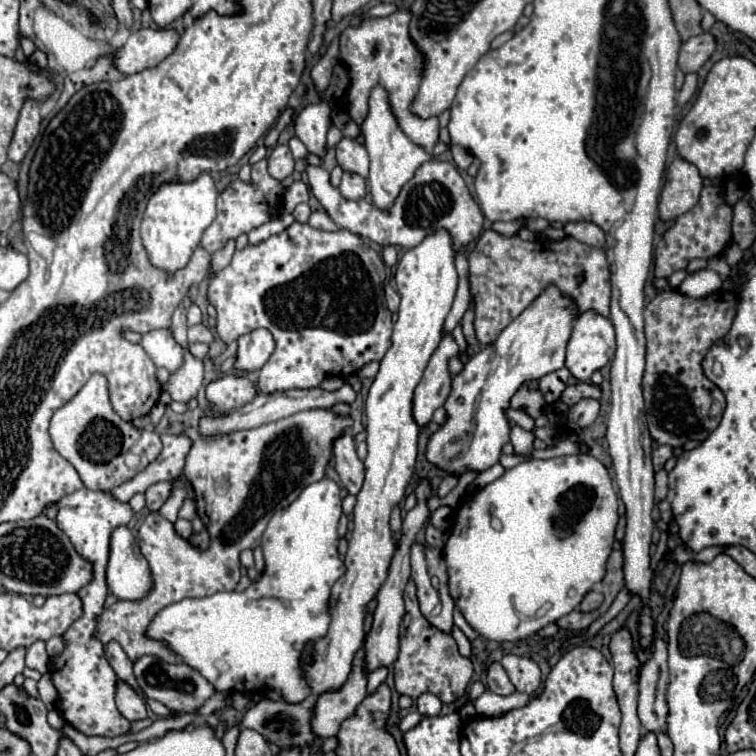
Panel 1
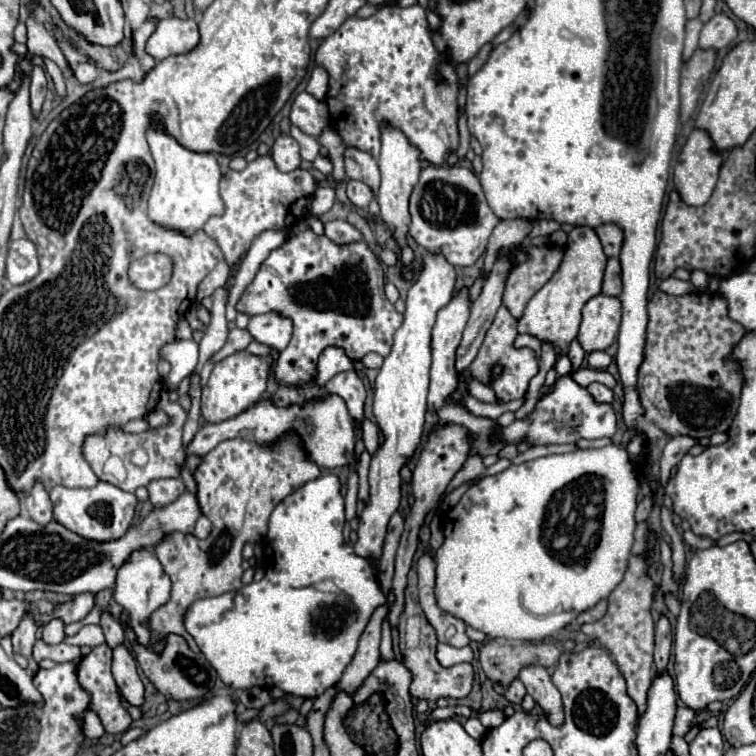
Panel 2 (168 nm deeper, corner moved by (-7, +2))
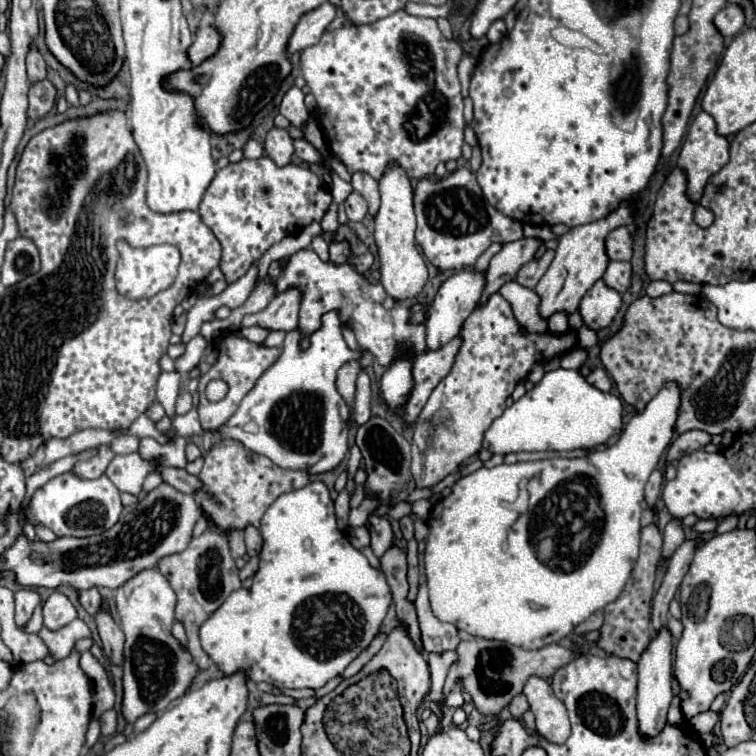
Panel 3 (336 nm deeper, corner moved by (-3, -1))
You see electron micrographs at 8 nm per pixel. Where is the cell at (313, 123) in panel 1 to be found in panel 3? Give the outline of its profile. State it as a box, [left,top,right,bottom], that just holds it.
[280,86,310,128]

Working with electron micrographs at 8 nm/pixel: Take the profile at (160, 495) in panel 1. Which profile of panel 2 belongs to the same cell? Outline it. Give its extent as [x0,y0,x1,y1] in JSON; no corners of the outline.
[148,479,186,507]

